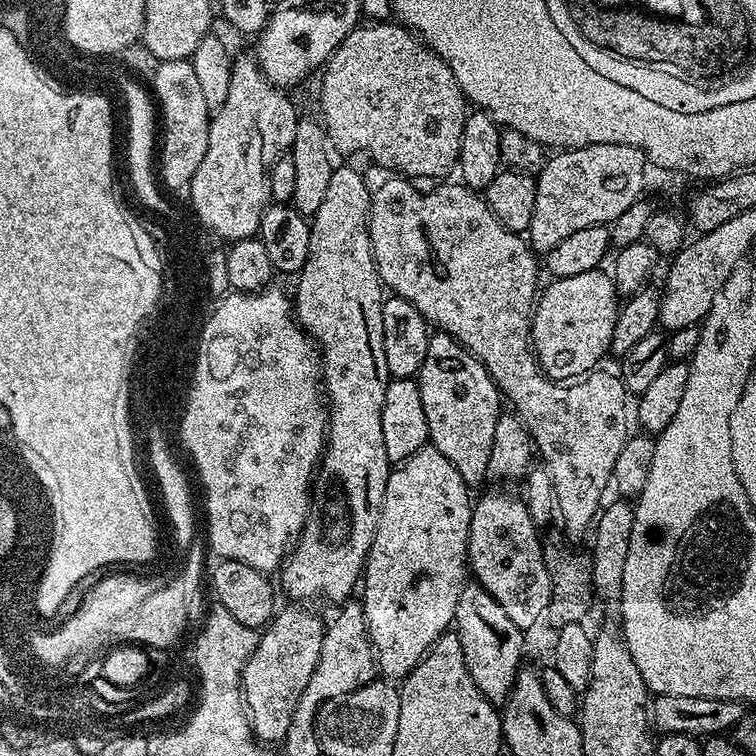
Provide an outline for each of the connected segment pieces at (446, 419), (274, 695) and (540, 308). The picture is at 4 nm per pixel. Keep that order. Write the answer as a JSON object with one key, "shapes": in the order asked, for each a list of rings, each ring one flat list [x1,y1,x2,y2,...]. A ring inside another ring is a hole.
{"shapes":[[[436,330,429,335,418,383,431,447,436,448,442,458,450,458,450,466,462,474,464,484,475,486,487,481,490,446,494,446,494,426,498,426,502,414,502,397,486,366,454,337]],[[290,604,282,612,277,611,265,630,259,635,256,649,249,656,242,671,241,688,245,700,245,708,249,715,252,731,256,738,264,744,274,744,283,741,289,730,293,712,310,680,310,675,321,654,322,638,324,637,325,623,314,613,304,609,307,607]],[[600,268,574,278,553,279,551,283,539,293,532,309,532,351,544,375,557,382,572,382,587,377,608,347,613,347,618,293,611,275]]]}

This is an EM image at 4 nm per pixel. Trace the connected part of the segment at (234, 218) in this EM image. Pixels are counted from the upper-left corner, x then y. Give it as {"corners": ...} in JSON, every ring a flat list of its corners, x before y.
{"corners":[[237,55,232,60,229,93,208,121,206,158,186,189,192,195,191,211,200,211,215,239,250,240,259,233,262,214,270,203,270,170,295,138,298,114,288,95,265,78,255,59]]}

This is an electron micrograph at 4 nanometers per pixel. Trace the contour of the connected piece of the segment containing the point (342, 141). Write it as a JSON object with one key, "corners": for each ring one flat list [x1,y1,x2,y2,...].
{"corners":[[368,22,358,26,350,34,346,34,344,41,336,47,336,52,324,65,322,75,324,75,324,81,320,84,320,108,324,111,322,125,333,149,341,148,344,152,369,152,382,167,393,168,396,172,405,172,408,176,444,176,451,168,453,171,457,167,464,119,469,114,464,91,458,86,458,78,454,78,454,74,448,70,444,59,425,46,415,32,405,28,399,22]]}

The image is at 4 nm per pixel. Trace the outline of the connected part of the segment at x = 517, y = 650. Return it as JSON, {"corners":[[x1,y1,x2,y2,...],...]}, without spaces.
{"corners":[[475,582,465,583,462,594,458,598,458,610,454,621,454,631,458,642,462,642,462,658,466,658,466,670,470,670,470,678,474,678,474,686,482,690,482,694,494,705,503,705,516,681,516,675,522,670,520,659,524,656,525,633,486,594,482,585]]}

